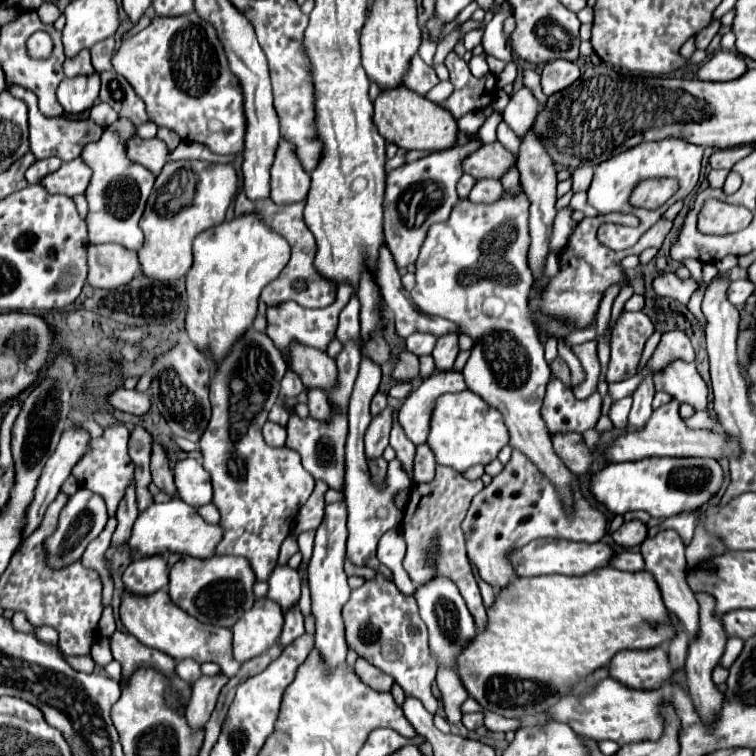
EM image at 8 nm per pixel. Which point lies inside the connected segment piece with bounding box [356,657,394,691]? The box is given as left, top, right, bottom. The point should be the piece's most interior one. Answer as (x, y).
(377, 679)

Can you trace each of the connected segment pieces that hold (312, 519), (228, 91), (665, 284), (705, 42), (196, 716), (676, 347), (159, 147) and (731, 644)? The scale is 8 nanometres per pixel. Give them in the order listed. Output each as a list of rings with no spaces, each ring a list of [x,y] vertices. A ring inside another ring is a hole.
[[[316,481],[314,485],[314,493],[310,495],[308,503],[300,509],[298,517],[296,517],[296,527],[294,527],[294,535],[298,537],[302,531],[306,529],[316,529],[324,517],[324,493],[328,491],[328,487],[324,485],[324,481]]]
[[[188,13],[186,17],[154,17],[150,27],[122,41],[112,65],[128,79],[138,97],[142,97],[150,121],[158,127],[168,127],[178,133],[180,139],[202,143],[218,155],[242,153],[242,137],[246,129],[246,119],[242,115],[242,91],[226,65],[224,49],[214,27],[206,25],[206,21],[202,21],[196,13]]]
[[[660,273],[656,279],[654,279],[654,291],[656,295],[662,295],[662,297],[670,297],[670,299],[676,299],[680,301],[682,305],[688,305],[690,297],[700,289],[700,283],[692,277],[688,279],[680,279],[676,277],[674,273]]]
[[[712,19],[712,22],[709,24],[707,28],[702,30],[696,36],[696,47],[698,49],[705,49],[709,46],[713,37],[718,33],[718,29],[720,29],[720,19]]]
[[[218,673],[214,677],[202,675],[196,683],[194,683],[194,691],[192,691],[192,699],[188,705],[188,723],[192,727],[202,727],[208,723],[214,707],[216,707],[216,699],[220,689],[228,683],[228,677],[224,673]]]
[[[668,331],[662,335],[662,341],[658,343],[648,363],[652,363],[652,371],[660,371],[676,359],[682,359],[686,363],[694,361],[694,349],[682,331]]]
[[[134,135],[126,139],[126,155],[130,161],[136,161],[150,169],[154,175],[158,175],[162,171],[162,165],[166,165],[168,161],[168,149],[158,137],[140,139],[138,135]]]
[[[728,639],[726,651],[724,651],[722,659],[720,659],[720,665],[722,665],[724,669],[730,669],[732,663],[734,663],[734,661],[738,659],[738,655],[742,653],[742,647],[744,647],[744,641],[742,641],[742,639]]]

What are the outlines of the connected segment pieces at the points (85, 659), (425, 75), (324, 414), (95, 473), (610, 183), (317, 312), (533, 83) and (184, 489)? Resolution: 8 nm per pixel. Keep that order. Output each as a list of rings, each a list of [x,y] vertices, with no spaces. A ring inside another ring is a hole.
[[[90,654],[75,657],[67,657],[63,655],[63,657],[76,671],[83,673],[92,673],[94,671],[95,663]]]
[[[414,55],[414,61],[410,63],[410,73],[406,73],[406,81],[404,81],[404,85],[410,89],[410,91],[414,91],[414,93],[418,93],[418,95],[426,95],[432,87],[436,87],[440,83],[440,79],[436,77],[436,73],[434,73],[434,67],[430,67],[430,65],[426,65],[422,59],[420,59],[420,55]]]
[[[308,389],[308,407],[310,407],[310,417],[326,423],[330,421],[330,407],[328,407],[328,397],[320,389]]]
[[[110,427],[104,431],[104,435],[100,439],[92,439],[90,441],[90,453],[86,453],[86,457],[72,469],[72,475],[76,477],[78,485],[84,489],[90,489],[94,493],[98,493],[106,507],[108,507],[108,515],[116,515],[116,507],[118,501],[124,497],[126,485],[130,485],[130,481],[134,481],[134,463],[128,457],[128,429],[126,427]]]
[[[668,137],[668,139],[662,139],[662,141],[654,141],[654,143],[646,143],[646,145],[638,145],[638,147],[630,149],[630,151],[626,151],[626,153],[620,153],[618,157],[610,157],[610,161],[604,161],[600,167],[594,169],[594,179],[592,179],[592,185],[590,185],[590,189],[588,189],[588,203],[590,203],[592,207],[596,207],[600,215],[606,215],[606,213],[612,213],[612,211],[634,213],[634,215],[640,217],[640,221],[642,221],[642,223],[640,223],[640,235],[642,235],[644,231],[648,231],[648,229],[654,225],[654,221],[658,221],[658,217],[664,215],[664,211],[666,211],[666,209],[668,209],[676,199],[686,197],[686,195],[696,187],[698,177],[700,177],[702,151],[704,151],[704,149],[698,147],[698,145],[690,145],[690,143],[686,143],[686,141],[676,141],[674,137]],[[660,177],[672,177],[672,179],[676,179],[678,185],[680,185],[680,191],[682,191],[680,197],[672,197],[672,199],[668,199],[668,203],[664,203],[666,209],[660,207],[660,209],[650,211],[650,209],[634,207],[634,205],[628,203],[628,199],[630,199],[634,187],[636,187],[640,181],[646,181],[646,179],[660,179]]]
[[[344,282],[337,288],[336,301],[324,309],[308,309],[308,307],[298,305],[296,301],[286,301],[286,303],[278,303],[278,305],[268,307],[266,309],[266,321],[268,321],[266,333],[274,341],[276,349],[282,353],[284,361],[288,361],[292,343],[300,343],[304,347],[314,347],[314,349],[326,351],[326,347],[334,339],[334,333],[338,327],[338,313],[342,311],[342,307],[346,305],[346,301],[349,301],[353,294],[353,286],[349,282]]]
[[[524,69],[524,85],[526,85],[526,87],[530,87],[530,89],[534,89],[534,95],[538,97],[540,107],[542,107],[542,101],[546,101],[546,95],[542,93],[542,89],[540,89],[538,81],[540,81],[540,75],[538,75],[534,69]]]
[[[180,459],[172,467],[174,483],[178,487],[178,497],[192,505],[200,507],[212,501],[212,485],[206,477],[206,471],[196,459]]]

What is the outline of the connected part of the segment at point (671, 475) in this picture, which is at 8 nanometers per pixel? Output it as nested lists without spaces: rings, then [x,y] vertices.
[[[650,457],[642,461],[612,463],[590,479],[590,493],[596,503],[604,505],[610,513],[646,511],[652,517],[674,517],[682,511],[706,505],[720,489],[722,469],[714,459],[690,457]]]

